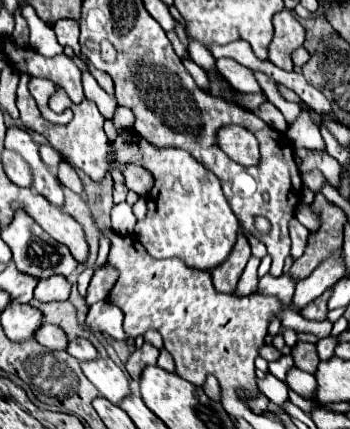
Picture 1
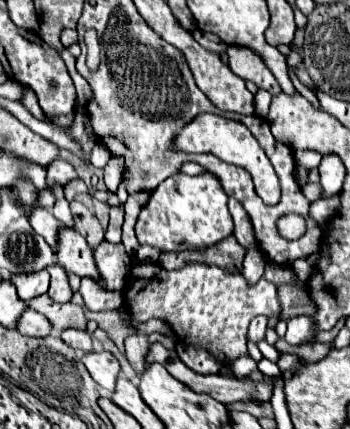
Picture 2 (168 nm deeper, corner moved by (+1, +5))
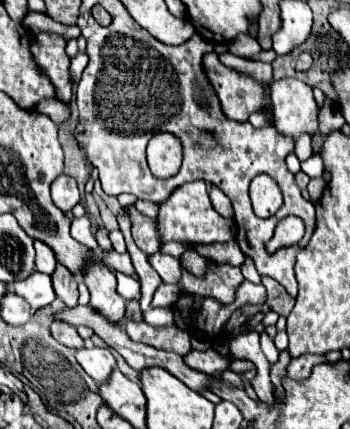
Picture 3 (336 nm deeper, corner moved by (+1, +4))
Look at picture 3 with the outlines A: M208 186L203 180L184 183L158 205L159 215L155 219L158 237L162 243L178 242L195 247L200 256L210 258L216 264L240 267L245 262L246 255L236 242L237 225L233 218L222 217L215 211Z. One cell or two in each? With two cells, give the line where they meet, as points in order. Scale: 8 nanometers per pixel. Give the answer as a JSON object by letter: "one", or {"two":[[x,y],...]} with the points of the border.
{"A":{"two":[[235,240],[199,243],[195,247]]}}

